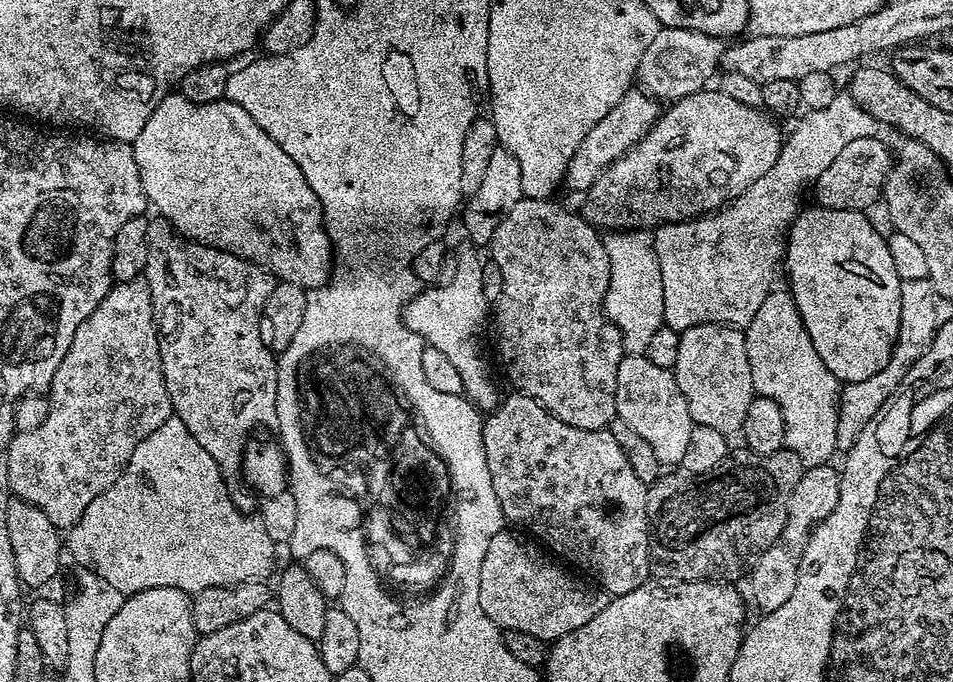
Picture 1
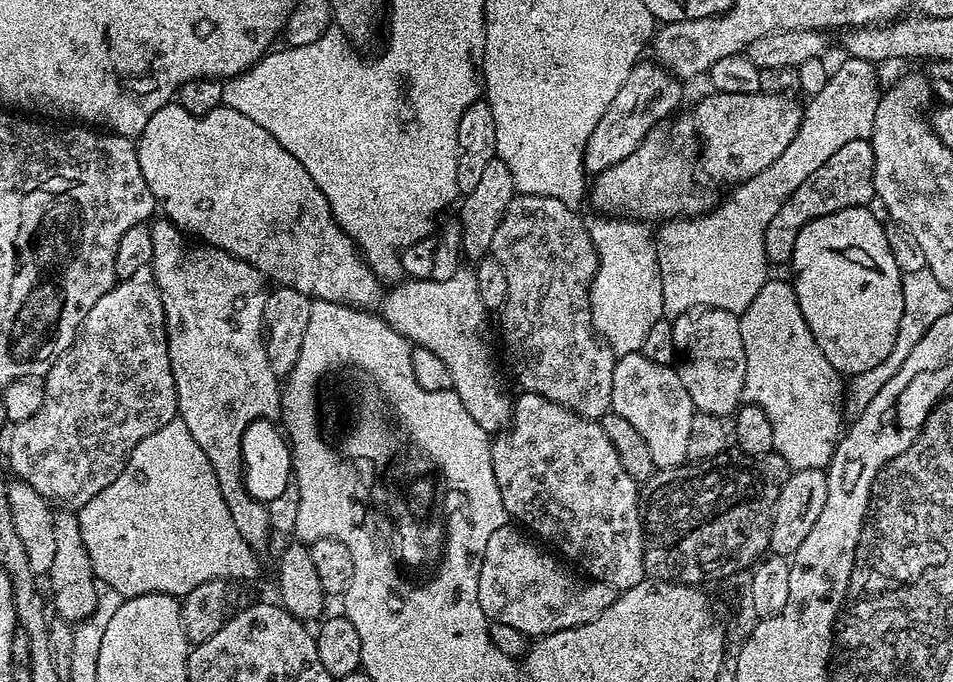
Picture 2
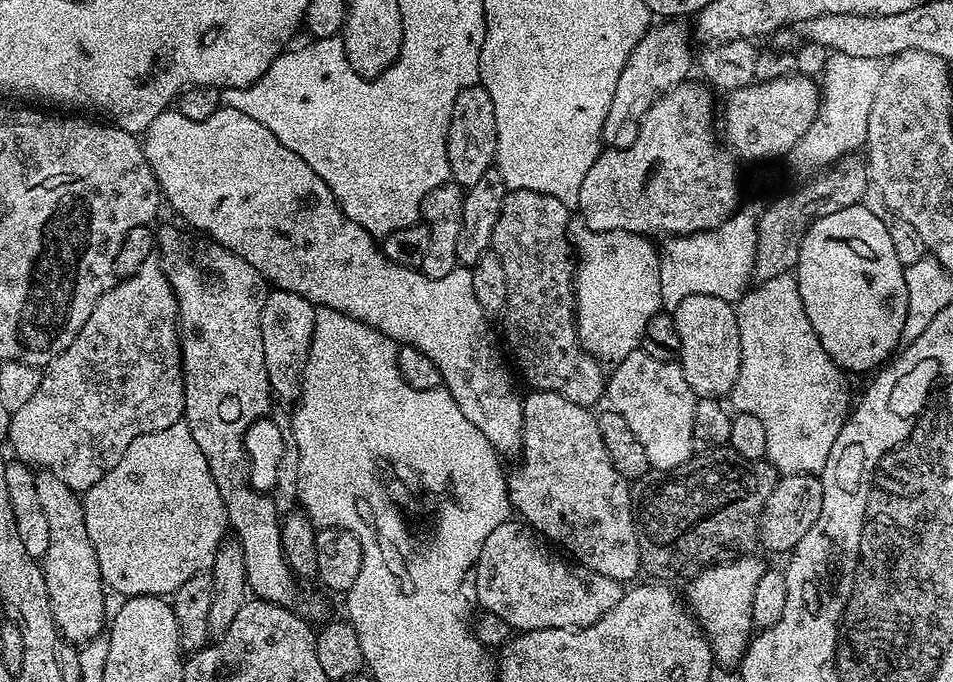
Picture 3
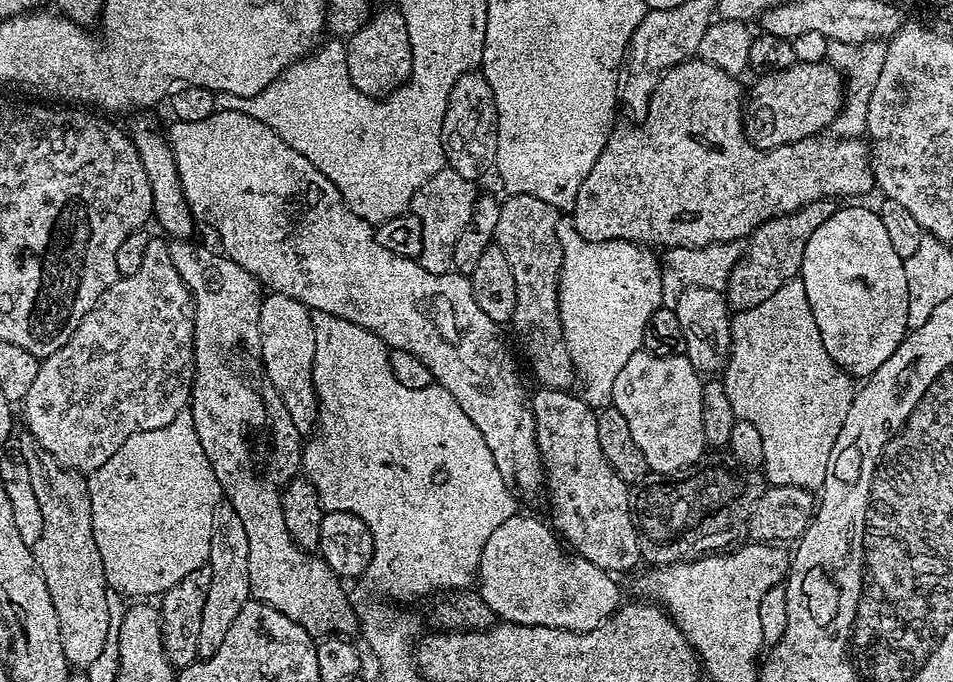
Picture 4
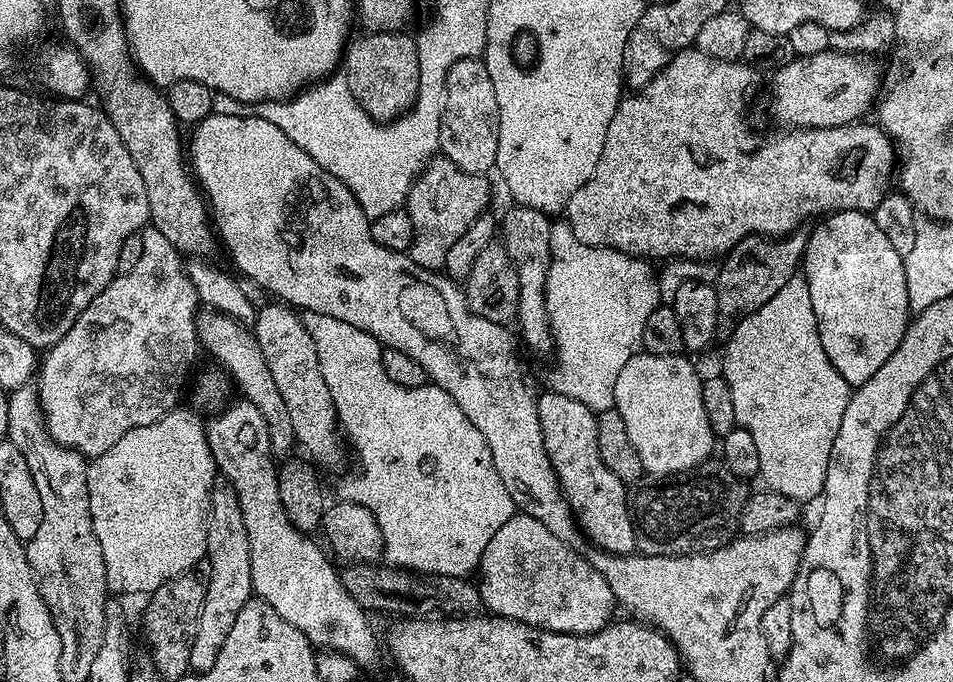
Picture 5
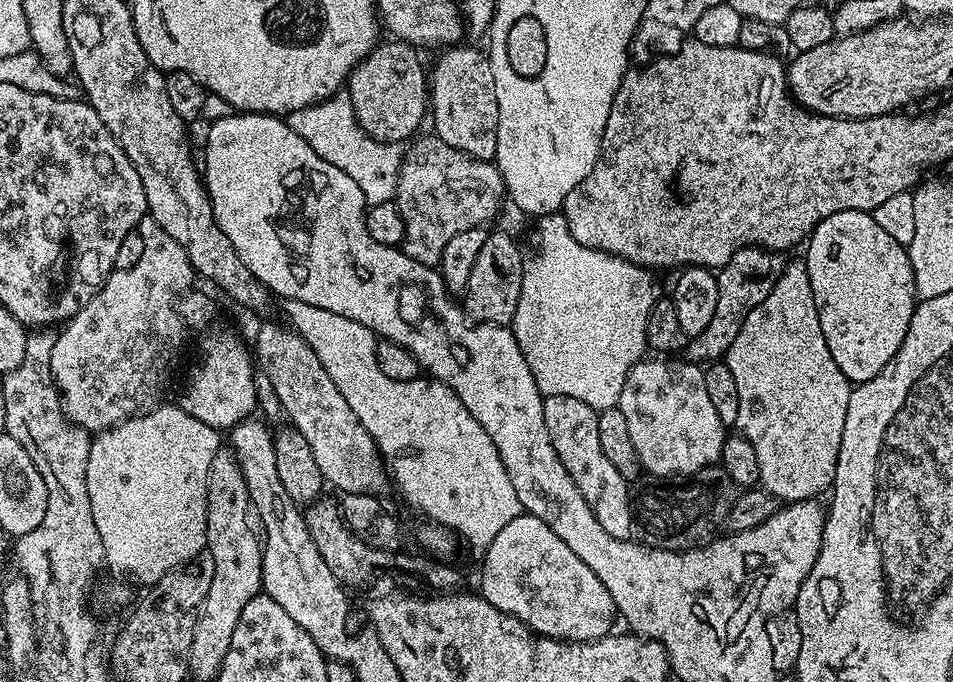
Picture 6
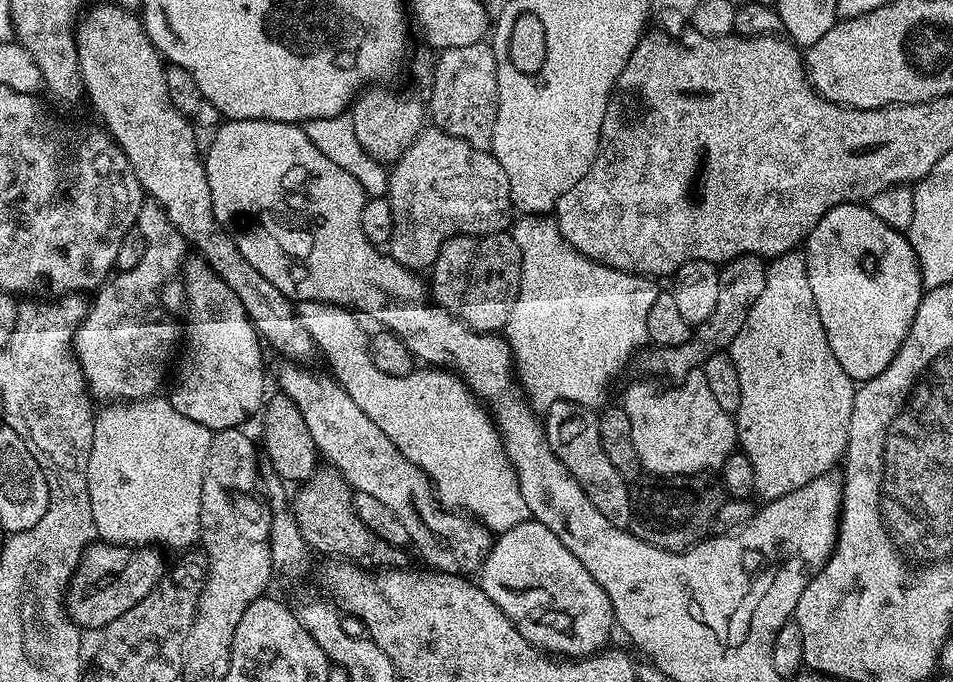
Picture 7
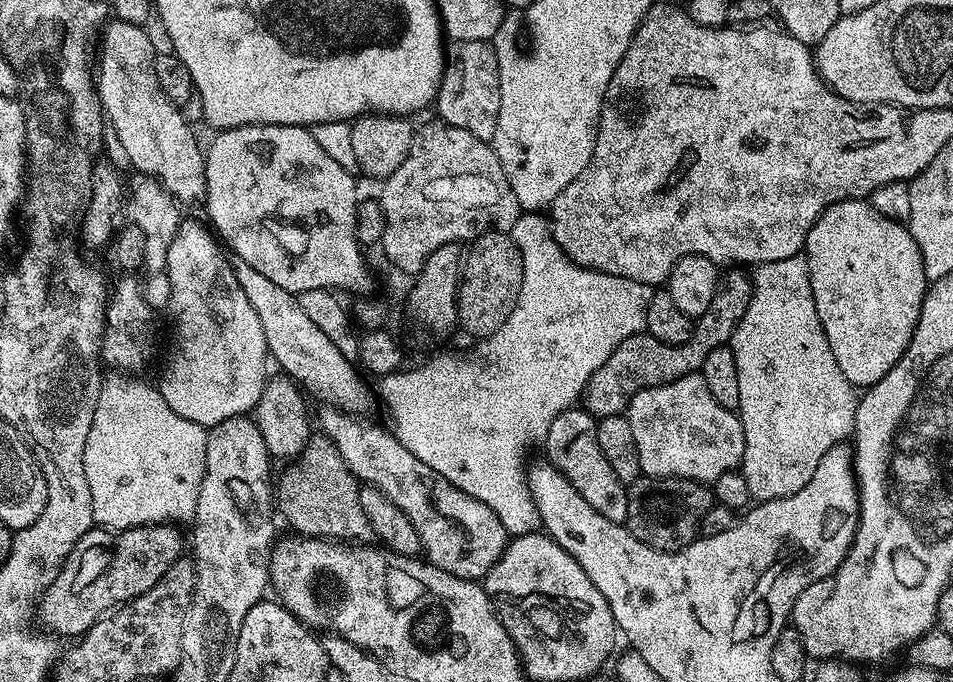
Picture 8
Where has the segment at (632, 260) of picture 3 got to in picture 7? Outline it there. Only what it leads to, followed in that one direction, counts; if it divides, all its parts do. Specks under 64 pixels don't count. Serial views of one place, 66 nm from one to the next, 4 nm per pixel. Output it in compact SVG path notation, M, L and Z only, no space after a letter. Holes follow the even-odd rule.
M524 214L519 219L511 225L510 233L518 242L518 250L522 250L522 282L514 310L502 330L514 353L516 379L533 405L547 409L554 402L569 400L584 408L599 409L612 379L649 343L646 317L661 289L655 279L614 270L574 250L562 238L555 215Z

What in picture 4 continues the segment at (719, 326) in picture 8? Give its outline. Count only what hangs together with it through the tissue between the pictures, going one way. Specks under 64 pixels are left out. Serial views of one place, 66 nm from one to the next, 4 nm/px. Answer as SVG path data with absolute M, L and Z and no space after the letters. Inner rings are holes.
M835 199L819 200L802 206L797 212L787 212L784 216L774 216L765 224L760 224L747 237L742 248L740 261L728 279L726 299L729 309L741 312L750 310L750 306L758 306L758 302L766 302L778 286L787 280L795 280L800 275L802 254L806 254L806 242L810 242L810 234L836 213L838 204Z

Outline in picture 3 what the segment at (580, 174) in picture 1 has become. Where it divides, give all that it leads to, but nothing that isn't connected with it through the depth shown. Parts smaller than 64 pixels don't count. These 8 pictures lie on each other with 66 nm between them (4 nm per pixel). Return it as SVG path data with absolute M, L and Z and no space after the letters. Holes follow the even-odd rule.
M657 23L649 27L647 34L640 37L638 46L632 48L630 58L626 58L626 66L622 66L622 74L618 74L618 86L606 114L602 137L605 145L627 145L652 103L689 79L688 71L694 68L694 52L692 56L692 48L688 45L689 29L687 32L680 24L683 23Z

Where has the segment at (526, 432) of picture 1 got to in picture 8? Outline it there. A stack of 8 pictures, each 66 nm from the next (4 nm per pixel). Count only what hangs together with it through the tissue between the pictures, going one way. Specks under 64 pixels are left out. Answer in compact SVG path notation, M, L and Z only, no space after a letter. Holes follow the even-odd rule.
M580 406L560 412L558 418L550 422L548 436L542 441L543 447L548 447L546 460L572 483L574 490L578 490L578 494L582 494L598 514L602 514L602 518L624 524L628 518L628 490L614 470L610 470L610 462L606 462L598 446L596 421L597 417Z

